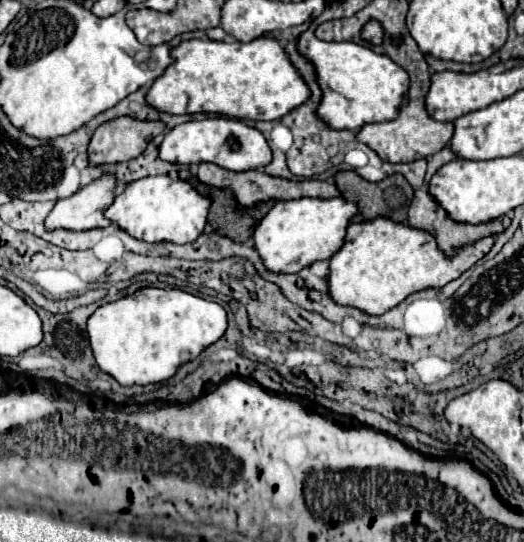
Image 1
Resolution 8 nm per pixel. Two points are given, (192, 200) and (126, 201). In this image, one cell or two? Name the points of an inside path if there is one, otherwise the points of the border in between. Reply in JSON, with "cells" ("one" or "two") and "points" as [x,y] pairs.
{"cells":"one","points":[[159,198]]}

